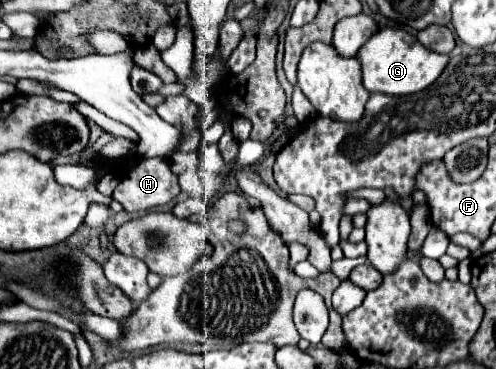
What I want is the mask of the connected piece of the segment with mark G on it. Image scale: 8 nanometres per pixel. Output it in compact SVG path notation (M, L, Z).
M383 28L375 32L365 46L359 50L363 68L363 86L369 92L381 92L389 96L407 96L431 86L449 62L449 56L441 56L433 50L423 48L415 36L401 28Z

